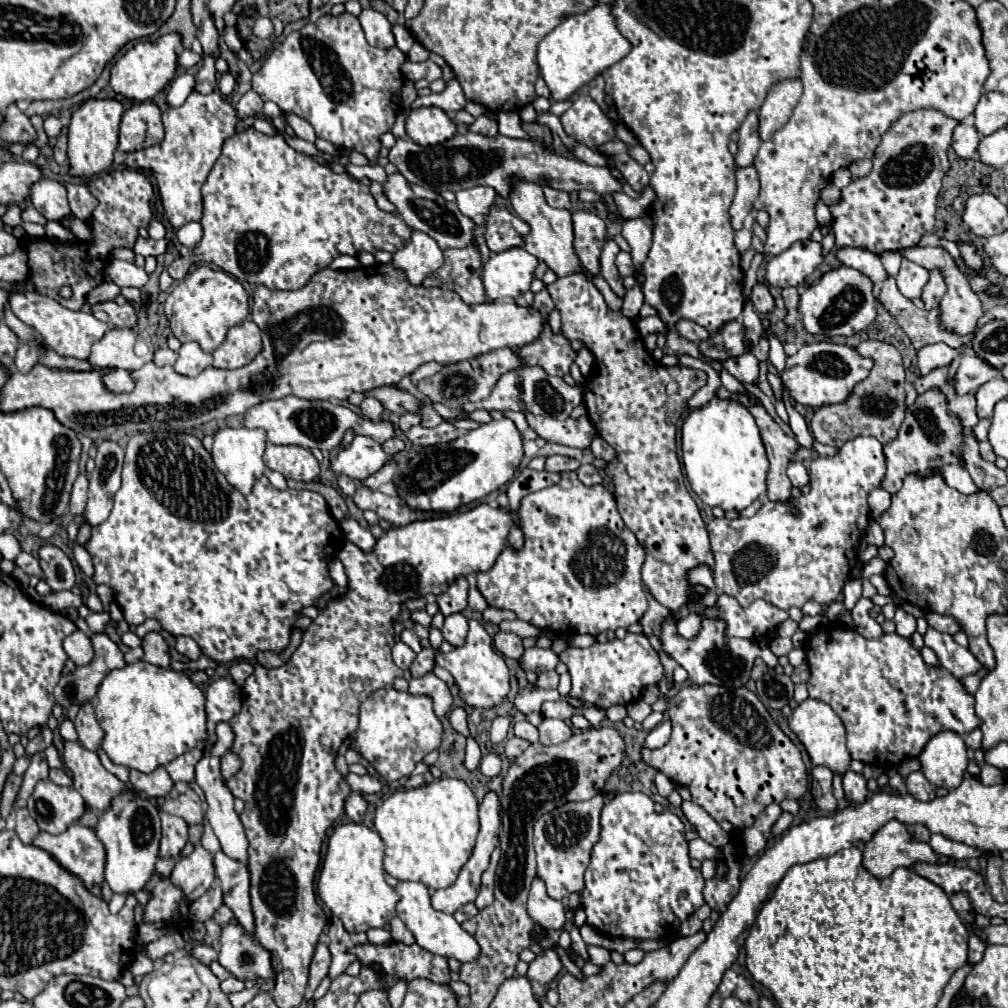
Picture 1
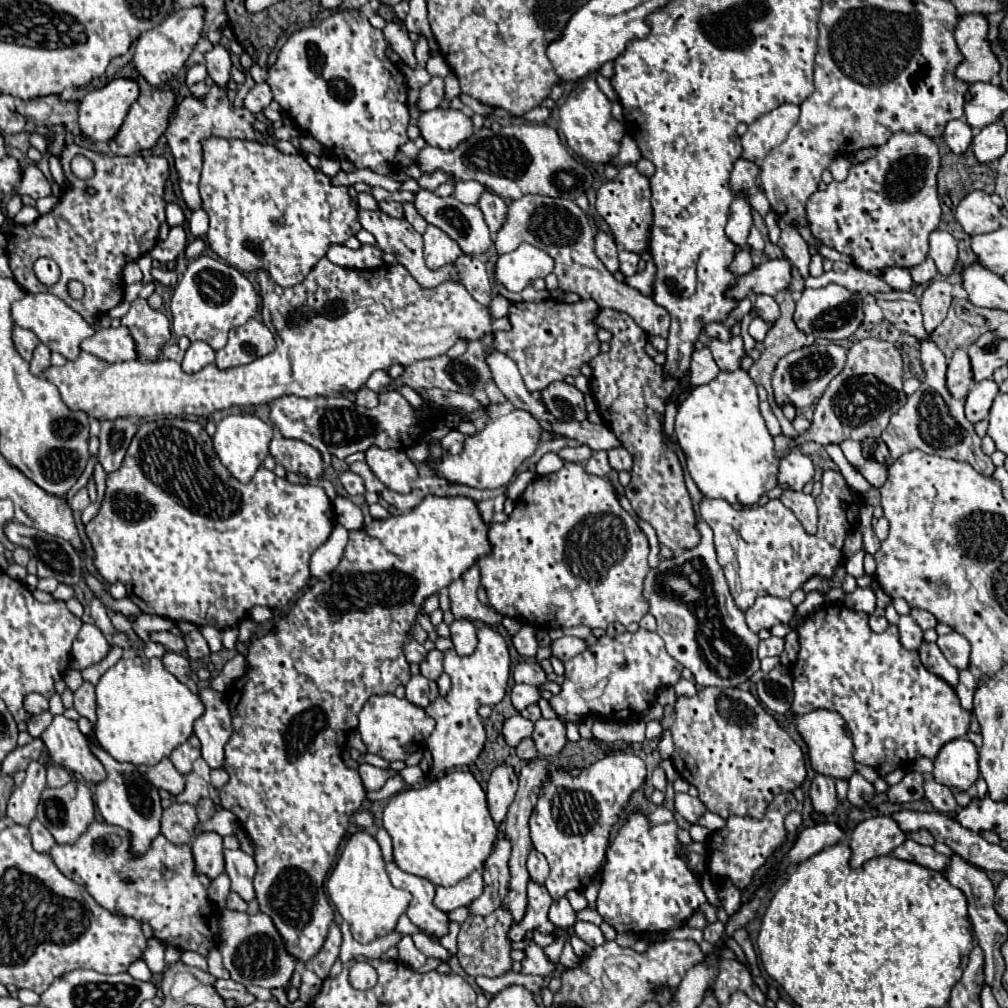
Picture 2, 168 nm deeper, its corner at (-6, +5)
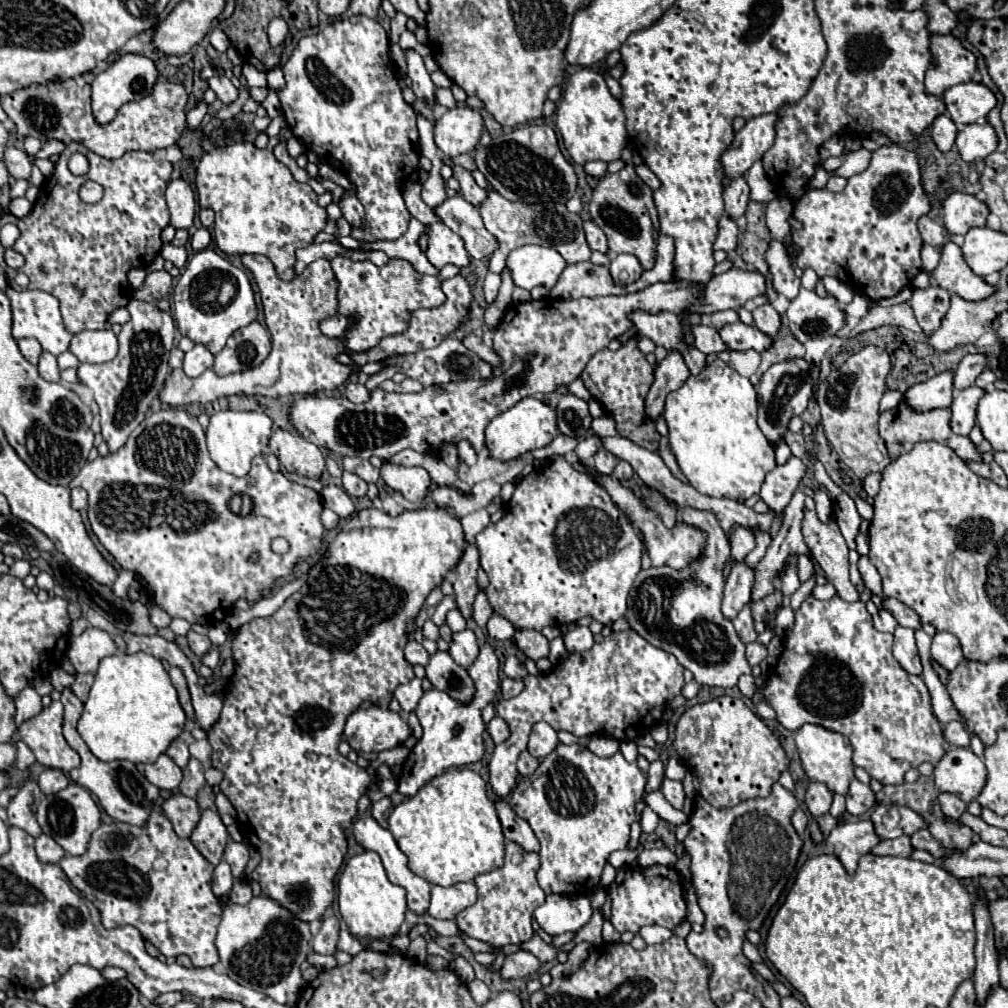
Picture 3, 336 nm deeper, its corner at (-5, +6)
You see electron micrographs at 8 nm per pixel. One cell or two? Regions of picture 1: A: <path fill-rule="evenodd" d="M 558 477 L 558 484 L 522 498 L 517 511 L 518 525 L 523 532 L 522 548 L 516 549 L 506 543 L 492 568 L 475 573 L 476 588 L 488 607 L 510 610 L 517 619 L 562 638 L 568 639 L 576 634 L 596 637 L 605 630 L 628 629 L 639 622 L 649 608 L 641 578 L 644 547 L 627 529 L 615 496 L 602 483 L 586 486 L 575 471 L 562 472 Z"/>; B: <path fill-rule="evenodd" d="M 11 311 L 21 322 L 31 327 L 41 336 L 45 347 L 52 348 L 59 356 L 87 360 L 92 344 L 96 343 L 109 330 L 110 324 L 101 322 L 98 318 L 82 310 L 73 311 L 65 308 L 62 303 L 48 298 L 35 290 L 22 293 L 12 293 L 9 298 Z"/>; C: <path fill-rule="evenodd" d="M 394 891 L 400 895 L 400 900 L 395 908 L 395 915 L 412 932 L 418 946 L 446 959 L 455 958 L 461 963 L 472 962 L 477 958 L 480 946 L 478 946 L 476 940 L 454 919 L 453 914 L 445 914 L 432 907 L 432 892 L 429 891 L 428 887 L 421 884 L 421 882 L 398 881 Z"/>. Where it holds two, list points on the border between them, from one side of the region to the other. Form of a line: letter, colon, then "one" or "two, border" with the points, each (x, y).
A: one
B: one
C: one

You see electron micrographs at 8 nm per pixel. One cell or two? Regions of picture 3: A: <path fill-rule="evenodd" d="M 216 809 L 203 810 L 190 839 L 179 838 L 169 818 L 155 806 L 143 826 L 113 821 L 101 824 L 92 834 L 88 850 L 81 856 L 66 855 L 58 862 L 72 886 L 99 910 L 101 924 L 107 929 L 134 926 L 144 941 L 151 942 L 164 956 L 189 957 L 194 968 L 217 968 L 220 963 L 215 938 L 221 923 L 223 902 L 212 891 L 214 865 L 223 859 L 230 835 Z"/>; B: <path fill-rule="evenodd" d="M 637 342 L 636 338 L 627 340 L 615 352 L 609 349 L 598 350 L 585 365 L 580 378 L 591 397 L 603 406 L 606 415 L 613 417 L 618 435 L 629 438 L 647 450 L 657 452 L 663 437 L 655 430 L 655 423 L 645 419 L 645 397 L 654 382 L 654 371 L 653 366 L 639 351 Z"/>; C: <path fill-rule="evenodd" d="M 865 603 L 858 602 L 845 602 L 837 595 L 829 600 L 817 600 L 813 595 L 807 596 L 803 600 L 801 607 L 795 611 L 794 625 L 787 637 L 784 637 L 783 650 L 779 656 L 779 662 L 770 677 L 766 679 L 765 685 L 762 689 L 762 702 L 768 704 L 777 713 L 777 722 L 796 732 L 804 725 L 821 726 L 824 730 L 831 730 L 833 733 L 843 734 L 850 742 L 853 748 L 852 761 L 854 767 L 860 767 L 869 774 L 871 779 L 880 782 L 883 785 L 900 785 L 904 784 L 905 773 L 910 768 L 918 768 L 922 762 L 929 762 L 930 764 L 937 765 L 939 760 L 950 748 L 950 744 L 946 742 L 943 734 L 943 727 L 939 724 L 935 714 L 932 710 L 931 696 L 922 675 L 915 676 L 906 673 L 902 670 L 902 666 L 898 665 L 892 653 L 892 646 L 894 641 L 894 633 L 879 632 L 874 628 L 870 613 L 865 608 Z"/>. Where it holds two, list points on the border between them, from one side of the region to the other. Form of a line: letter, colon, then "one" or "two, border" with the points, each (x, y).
A: two, border (190, 839), (194, 847), (213, 865)
B: one
C: one

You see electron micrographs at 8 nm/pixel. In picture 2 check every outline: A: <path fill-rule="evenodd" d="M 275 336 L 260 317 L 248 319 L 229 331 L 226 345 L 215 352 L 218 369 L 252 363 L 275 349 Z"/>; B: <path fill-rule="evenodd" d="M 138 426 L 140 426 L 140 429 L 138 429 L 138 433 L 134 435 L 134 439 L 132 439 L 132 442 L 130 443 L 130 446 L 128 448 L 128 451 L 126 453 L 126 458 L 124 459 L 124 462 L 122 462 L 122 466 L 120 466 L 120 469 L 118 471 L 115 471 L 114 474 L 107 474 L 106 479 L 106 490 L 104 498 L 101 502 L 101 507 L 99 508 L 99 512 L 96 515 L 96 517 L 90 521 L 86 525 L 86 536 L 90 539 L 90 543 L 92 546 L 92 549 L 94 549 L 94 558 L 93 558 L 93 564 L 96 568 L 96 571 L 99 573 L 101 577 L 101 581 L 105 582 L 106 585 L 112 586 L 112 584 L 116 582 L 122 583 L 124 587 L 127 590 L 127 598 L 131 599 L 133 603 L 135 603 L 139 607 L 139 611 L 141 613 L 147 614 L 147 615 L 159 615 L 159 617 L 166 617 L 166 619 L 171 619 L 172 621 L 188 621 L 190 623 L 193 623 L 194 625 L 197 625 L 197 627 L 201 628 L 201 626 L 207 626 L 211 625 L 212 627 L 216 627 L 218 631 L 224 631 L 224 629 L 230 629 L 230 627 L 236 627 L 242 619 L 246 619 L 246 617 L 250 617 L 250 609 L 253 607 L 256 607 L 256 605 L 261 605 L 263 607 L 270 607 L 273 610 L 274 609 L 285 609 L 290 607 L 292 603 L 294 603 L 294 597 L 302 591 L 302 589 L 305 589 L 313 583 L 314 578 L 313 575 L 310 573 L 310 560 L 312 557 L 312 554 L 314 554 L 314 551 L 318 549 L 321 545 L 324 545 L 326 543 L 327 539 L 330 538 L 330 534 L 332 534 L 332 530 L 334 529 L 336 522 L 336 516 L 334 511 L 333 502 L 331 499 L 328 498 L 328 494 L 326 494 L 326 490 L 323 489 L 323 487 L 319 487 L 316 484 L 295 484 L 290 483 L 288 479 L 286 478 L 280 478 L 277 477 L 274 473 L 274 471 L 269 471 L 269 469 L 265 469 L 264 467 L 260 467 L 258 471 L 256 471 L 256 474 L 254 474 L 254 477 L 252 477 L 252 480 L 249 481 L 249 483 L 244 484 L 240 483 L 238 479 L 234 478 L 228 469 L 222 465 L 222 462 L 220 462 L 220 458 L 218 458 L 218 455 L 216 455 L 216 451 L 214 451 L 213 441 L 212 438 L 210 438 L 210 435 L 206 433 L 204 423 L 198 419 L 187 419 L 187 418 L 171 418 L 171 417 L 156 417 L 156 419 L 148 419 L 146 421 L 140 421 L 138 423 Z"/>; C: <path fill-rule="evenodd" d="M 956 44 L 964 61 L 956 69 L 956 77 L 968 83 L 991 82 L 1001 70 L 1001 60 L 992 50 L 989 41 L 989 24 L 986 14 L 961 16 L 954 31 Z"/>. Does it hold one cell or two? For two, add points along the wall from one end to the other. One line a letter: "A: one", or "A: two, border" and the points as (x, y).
A: one
B: one
C: one

